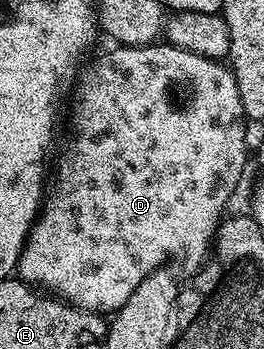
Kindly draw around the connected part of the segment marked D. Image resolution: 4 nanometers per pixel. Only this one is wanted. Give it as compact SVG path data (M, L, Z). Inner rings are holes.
M169 43L114 47L111 53L96 58L90 66L88 65L76 77L78 86L74 89L74 114L70 117L70 125L74 128L74 134L70 137L70 150L58 161L58 182L51 193L49 190L45 194L38 215L34 218L34 224L26 234L16 273L26 284L67 301L77 309L89 309L91 313L110 315L126 302L128 295L132 295L136 287L140 287L145 277L170 263L166 261L182 261L182 269L190 273L189 275L197 274L201 270L211 252L220 218L227 212L226 204L229 203L234 188L241 183L242 172L246 169L248 118L240 103L240 91L236 87L234 70L229 64L213 61L204 55L192 55L192 51L184 51ZM174 85L178 89L186 89L187 95L190 96L186 105L174 106L170 102L170 92L173 91Z

